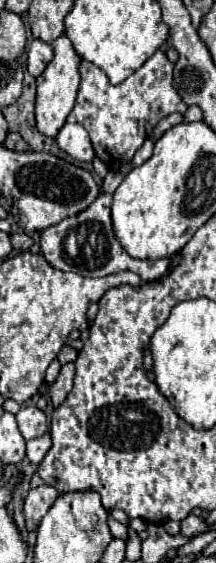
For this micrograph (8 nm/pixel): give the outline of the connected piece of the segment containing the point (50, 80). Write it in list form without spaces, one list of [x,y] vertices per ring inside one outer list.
[[[67,34],[59,36],[51,46],[55,56],[45,68],[45,72],[37,78],[37,104],[35,104],[37,128],[45,136],[55,136],[75,106],[75,98],[79,90],[79,62],[81,62],[81,56],[73,50],[73,44],[69,42]]]

